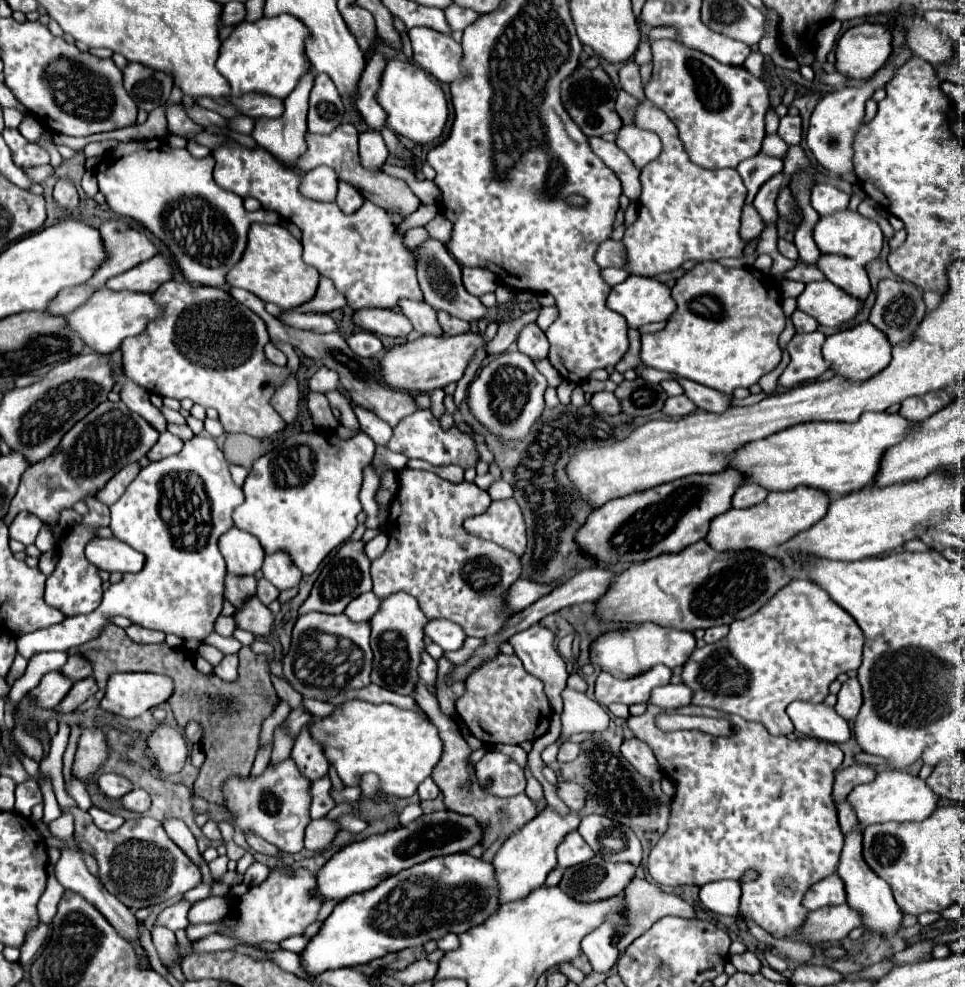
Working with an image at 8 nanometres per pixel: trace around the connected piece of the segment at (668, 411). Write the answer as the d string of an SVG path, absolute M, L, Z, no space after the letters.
M685 394L667 398L667 404L663 406L663 414L671 416L671 418L681 418L681 416L687 416L687 414L691 414L695 410L697 410L697 406Z

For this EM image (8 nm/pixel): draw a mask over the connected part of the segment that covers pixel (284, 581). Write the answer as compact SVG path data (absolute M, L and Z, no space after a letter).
M285 550L267 554L261 570L263 570L263 576L271 584L275 584L275 588L279 588L279 590L297 586L299 580L301 580L301 576L303 576L299 572L299 568L295 564L291 564L291 556Z

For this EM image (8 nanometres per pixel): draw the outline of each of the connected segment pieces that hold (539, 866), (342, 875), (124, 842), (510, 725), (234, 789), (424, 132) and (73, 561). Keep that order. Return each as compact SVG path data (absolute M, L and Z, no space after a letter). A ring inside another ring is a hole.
M545 808L531 820L531 824L525 824L517 836L511 836L509 840L503 842L499 852L493 858L493 868L495 868L495 880L499 888L499 904L513 902L513 900L523 900L527 894L531 894L535 888L543 886L547 874L557 868L557 856L555 848L563 840L567 832L579 826L579 816L569 814L569 816L559 816L551 808Z
M449 810L433 812L429 816L419 816L409 826L401 826L393 832L369 836L361 842L353 842L339 850L319 872L317 872L317 886L315 894L323 900L343 900L351 894L367 892L375 888L385 878L411 868L415 864L421 864L433 856L441 854L457 854L471 846L475 846L481 840L483 830L471 816L459 816Z
M77 806L65 808L63 812L75 818L73 838L87 842L93 848L93 856L99 866L99 882L107 888L107 892L127 904L127 908L131 908L133 912L161 904L175 896L183 896L187 890L203 882L199 866L193 864L191 858L165 834L163 826L157 820L143 816L137 820L127 820L115 832L103 832L91 822L89 812Z
M499 654L495 660L483 664L467 678L467 692L457 700L457 714L467 724L469 732L485 742L495 744L521 744L525 740L535 740L543 736L549 728L551 706L543 692L543 682L529 672L525 672L517 656Z
M293 758L283 762L269 762L265 772L259 776L231 776L223 788L223 808L231 816L233 824L243 832L261 836L281 852L301 852L303 834L311 822L311 780L301 774Z
M389 58L387 68L383 72L381 88L377 92L379 104L383 104L385 112L389 114L387 126L399 134L409 138L415 144L429 144L437 140L447 124L449 118L449 106L443 90L431 80L431 76L417 66L415 62L401 60L401 58Z
M87 496L85 504L89 512L81 518L81 522L63 534L63 542L59 542L59 560L55 570L47 576L45 582L45 602L57 610L61 610L65 616L77 616L77 614L89 614L101 604L101 578L99 568L95 564L89 564L85 560L85 546L93 538L97 538L97 530L109 526L109 506L99 502L95 496Z

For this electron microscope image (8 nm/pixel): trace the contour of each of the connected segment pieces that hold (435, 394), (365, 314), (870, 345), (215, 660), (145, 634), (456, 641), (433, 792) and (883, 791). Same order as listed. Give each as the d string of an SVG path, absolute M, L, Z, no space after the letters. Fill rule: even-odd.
M433 390L433 392L431 392L431 410L433 410L433 412L435 412L435 416L439 416L439 418L441 418L441 414L445 412L443 396L445 396L445 392L443 392L443 390Z
M363 308L353 312L353 324L369 330L373 334L385 334L385 336L407 336L413 326L411 322L393 310L379 310L379 308Z
M865 322L855 328L829 336L823 344L823 358L831 362L831 370L835 372L835 376L841 376L841 378L847 378L853 382L861 382L861 380L875 376L889 364L891 346L889 346L887 338L873 324Z
M201 644L199 648L197 648L197 652L199 652L199 656L203 656L207 662L211 662L213 666L217 666L219 662L221 662L221 658L223 658L223 654L217 650L217 648L213 648L213 646L207 646L207 644Z
M129 626L127 636L139 644L153 644L153 642L165 642L165 634L159 630L149 630L143 626Z
M429 620L425 634L431 636L435 644L439 644L445 652L447 650L459 650L465 644L465 632L459 628L459 624L453 624L449 620Z
M427 778L427 780L423 780L423 782L419 784L417 794L419 794L421 800L431 800L431 798L435 798L435 796L439 794L439 788L437 788L437 784L435 784L431 778Z
M883 770L875 776L873 782L855 786L847 798L851 800L851 806L855 808L859 822L865 826L891 822L891 820L893 822L921 822L933 814L939 802L939 796L931 792L925 780L921 780L919 776L911 776L909 772L903 772L903 770Z

